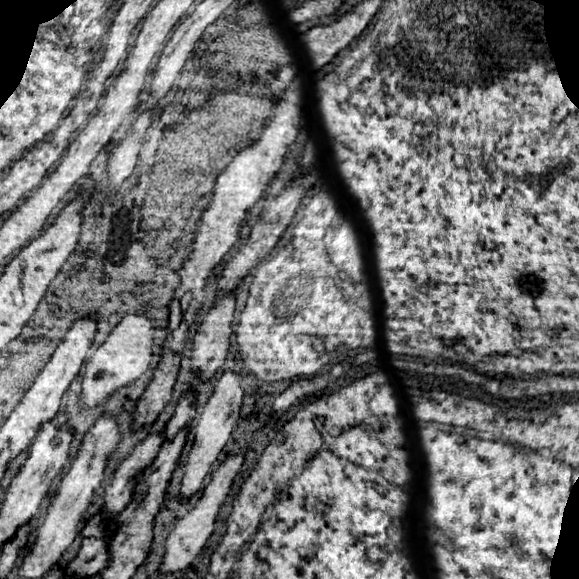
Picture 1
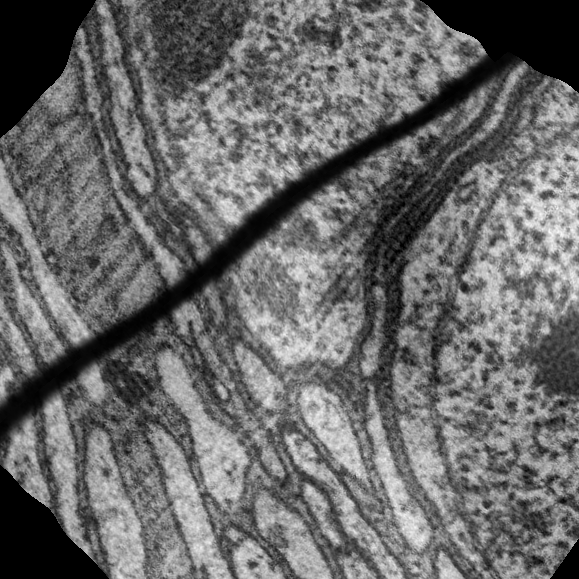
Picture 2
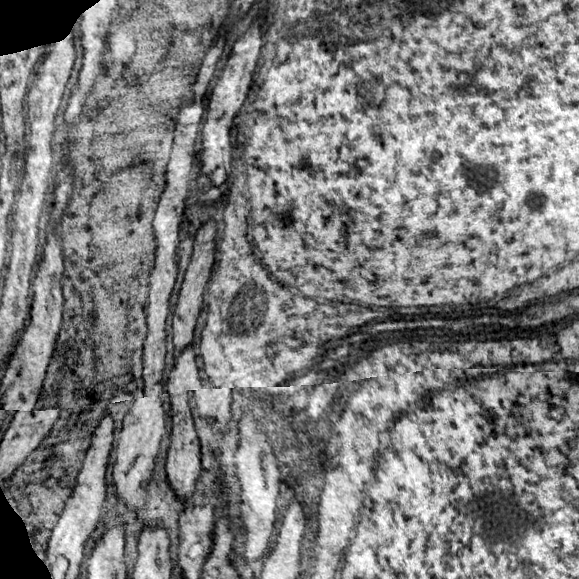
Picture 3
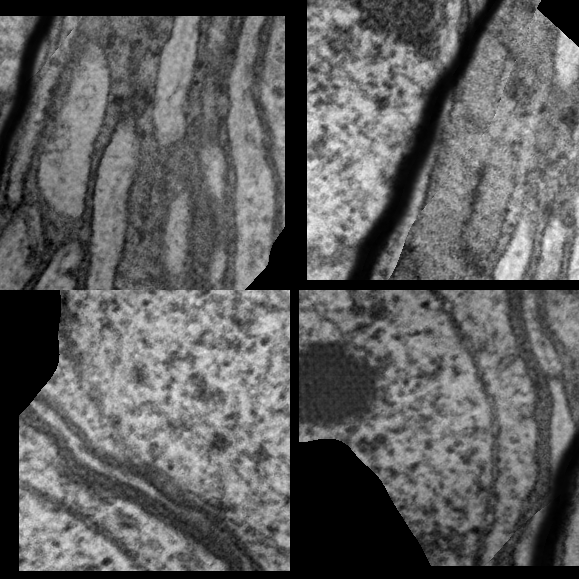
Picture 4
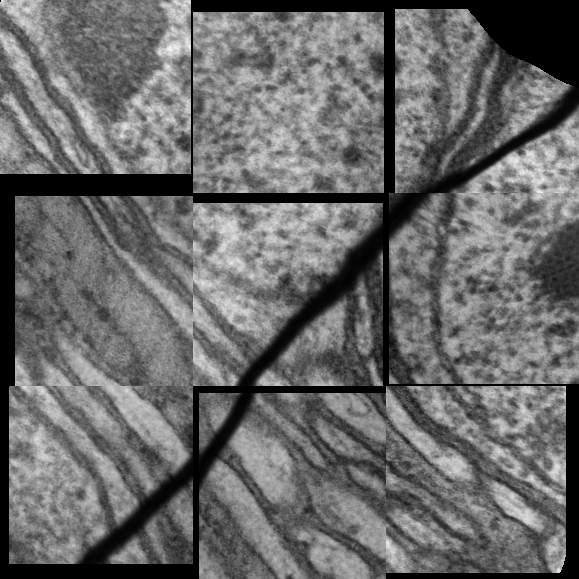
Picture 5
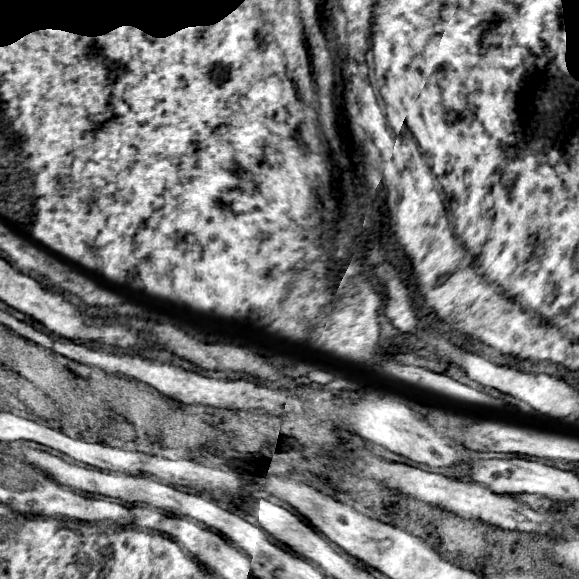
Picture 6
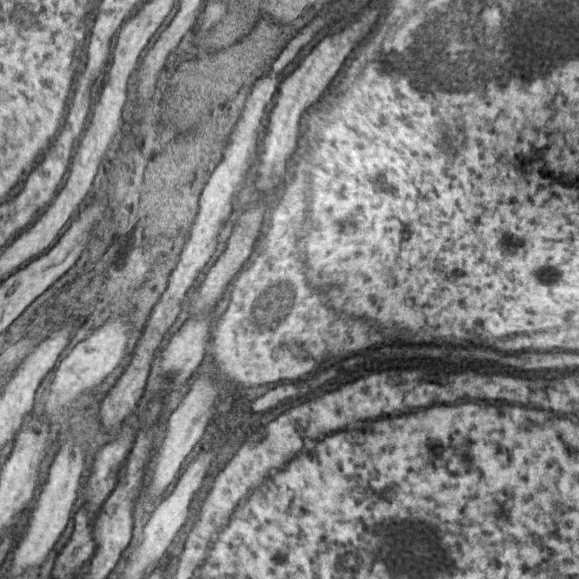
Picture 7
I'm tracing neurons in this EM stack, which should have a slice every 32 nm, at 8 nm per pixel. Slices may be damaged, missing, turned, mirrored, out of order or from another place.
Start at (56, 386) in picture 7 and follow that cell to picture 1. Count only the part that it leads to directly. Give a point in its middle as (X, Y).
(127, 353)

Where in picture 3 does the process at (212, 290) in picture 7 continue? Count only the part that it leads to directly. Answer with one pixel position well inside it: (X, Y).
(190, 300)

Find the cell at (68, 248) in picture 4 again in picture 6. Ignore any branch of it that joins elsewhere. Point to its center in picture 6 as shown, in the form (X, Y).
(510, 475)

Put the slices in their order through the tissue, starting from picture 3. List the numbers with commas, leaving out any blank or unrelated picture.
3, 7, 1, 6, 2, 5, 4

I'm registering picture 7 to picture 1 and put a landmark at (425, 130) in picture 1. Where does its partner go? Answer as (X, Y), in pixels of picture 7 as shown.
(450, 128)

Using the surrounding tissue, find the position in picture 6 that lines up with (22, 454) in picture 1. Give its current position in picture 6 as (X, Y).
(526, 498)

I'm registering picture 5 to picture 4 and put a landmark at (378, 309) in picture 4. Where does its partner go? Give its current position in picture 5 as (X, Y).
(511, 215)

